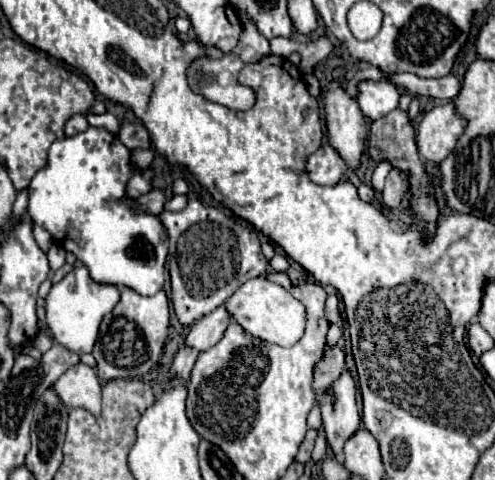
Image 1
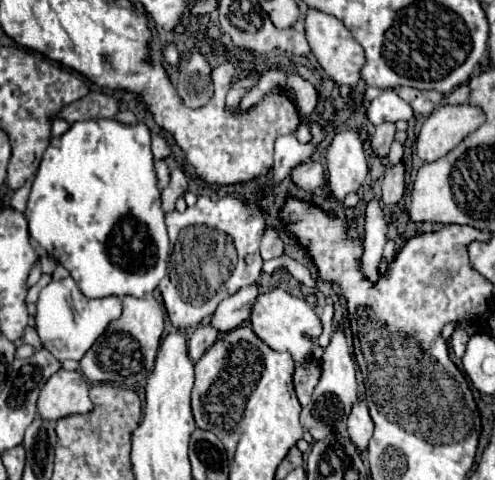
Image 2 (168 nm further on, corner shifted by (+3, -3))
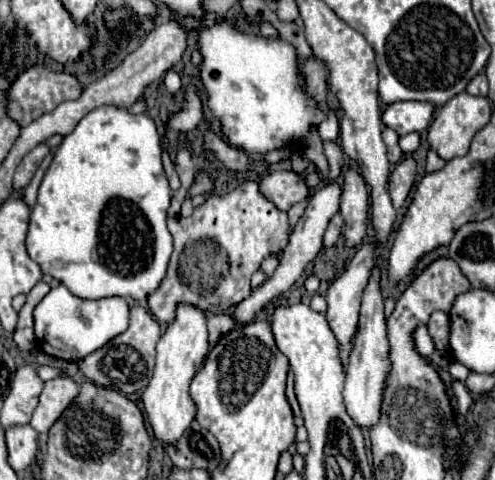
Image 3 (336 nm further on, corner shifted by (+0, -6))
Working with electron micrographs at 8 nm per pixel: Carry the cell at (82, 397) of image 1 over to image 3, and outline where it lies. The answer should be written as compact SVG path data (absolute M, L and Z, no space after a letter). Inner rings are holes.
M57 376L45 382L45 388L39 396L39 404L31 416L29 426L33 426L37 432L47 432L61 416L61 412L75 400L77 392L79 386L69 376Z

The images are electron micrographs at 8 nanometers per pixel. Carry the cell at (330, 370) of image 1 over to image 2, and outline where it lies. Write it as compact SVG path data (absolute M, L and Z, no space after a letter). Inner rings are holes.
M308 359L304 365L298 365L294 371L294 385L296 395L302 405L308 405L312 389L316 387L316 381L320 379L320 363L314 359Z

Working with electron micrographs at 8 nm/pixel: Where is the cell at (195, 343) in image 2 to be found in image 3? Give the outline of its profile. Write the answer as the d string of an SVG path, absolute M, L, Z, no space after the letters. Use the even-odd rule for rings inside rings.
M211 314L209 316L209 344L213 346L233 326L235 326L235 320L231 314Z

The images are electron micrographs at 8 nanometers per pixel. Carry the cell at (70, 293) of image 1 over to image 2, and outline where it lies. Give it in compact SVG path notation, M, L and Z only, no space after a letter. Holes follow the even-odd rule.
M66 277L60 281L52 281L42 289L36 301L36 331L42 339L44 349L48 349L56 359L80 359L100 337L100 333L108 327L108 323L120 317L120 313L120 297L88 299L84 297L84 293L80 293L76 281L72 281L72 277Z

